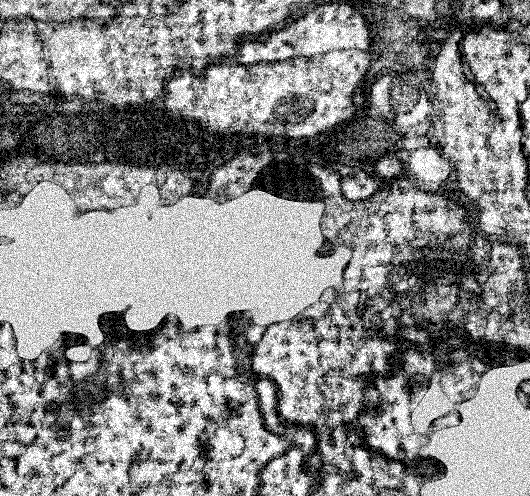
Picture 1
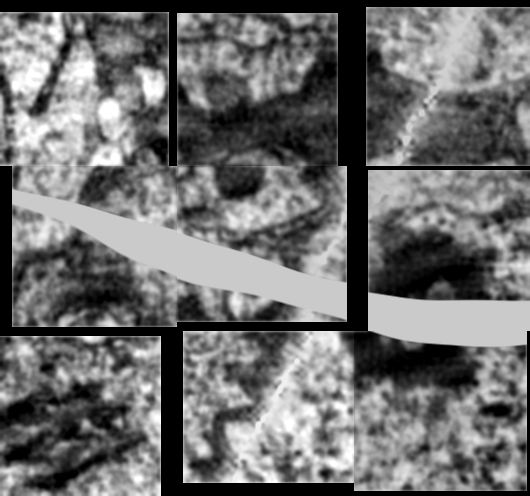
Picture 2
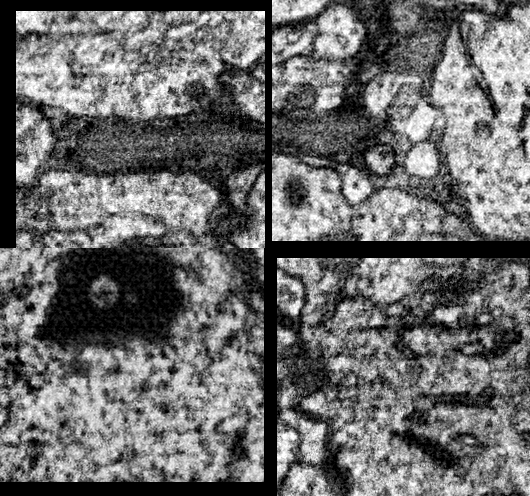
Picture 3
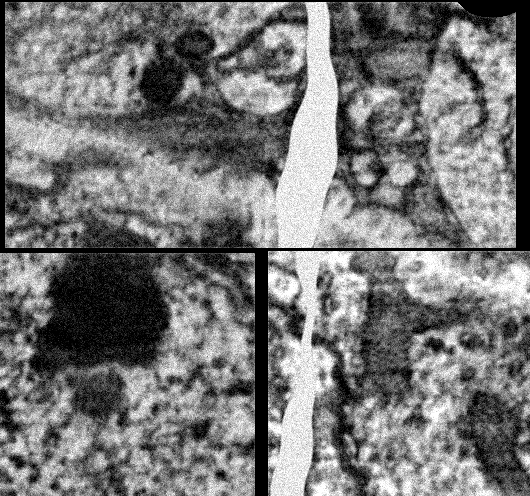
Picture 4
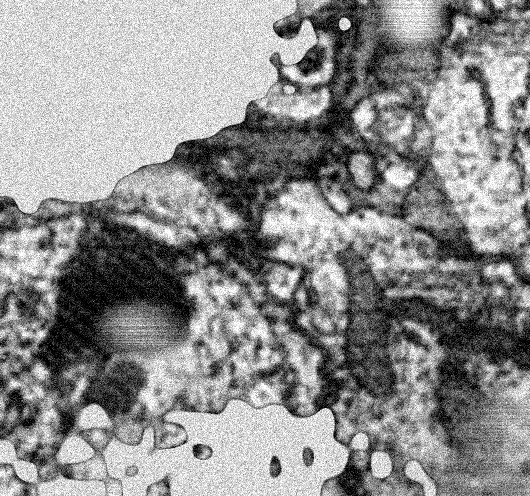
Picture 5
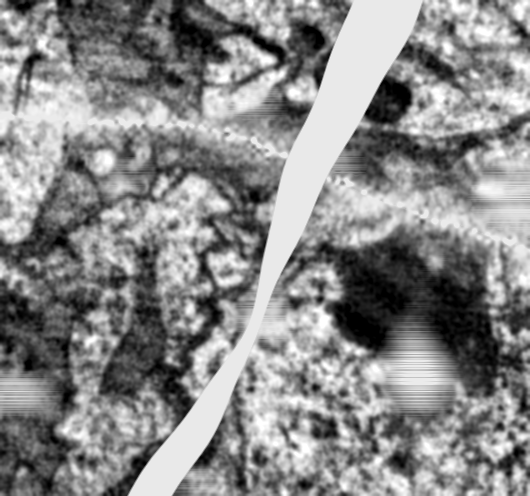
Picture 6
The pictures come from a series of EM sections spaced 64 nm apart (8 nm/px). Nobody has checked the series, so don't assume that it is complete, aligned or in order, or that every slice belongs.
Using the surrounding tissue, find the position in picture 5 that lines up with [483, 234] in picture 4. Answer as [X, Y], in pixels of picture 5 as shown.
[486, 235]

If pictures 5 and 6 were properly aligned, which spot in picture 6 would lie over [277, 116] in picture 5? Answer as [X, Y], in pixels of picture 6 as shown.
[246, 113]

